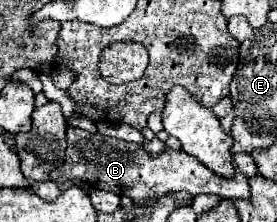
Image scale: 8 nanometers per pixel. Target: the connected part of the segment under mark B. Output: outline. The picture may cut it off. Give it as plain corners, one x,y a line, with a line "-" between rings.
68,125
66,137
68,137
68,147
66,147
64,163
60,165
60,169
52,171
52,177
56,183
80,179
80,181
86,181
92,189
112,191
116,195
130,197
134,203
156,199
170,191
188,191
192,195
214,193
222,199
250,201
250,179
240,169
236,169
232,179
226,179
212,173
196,157
184,151
166,149
158,157
150,157
142,145
126,143
116,137
104,137
100,133
88,133
72,125

